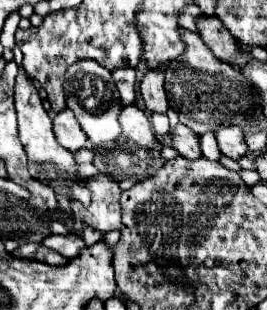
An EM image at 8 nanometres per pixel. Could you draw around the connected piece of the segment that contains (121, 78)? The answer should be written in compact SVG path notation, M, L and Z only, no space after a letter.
M133 67L129 69L117 69L113 71L113 79L115 79L115 85L121 93L121 101L123 105L129 105L129 103L135 103L135 81L137 81L137 71Z

